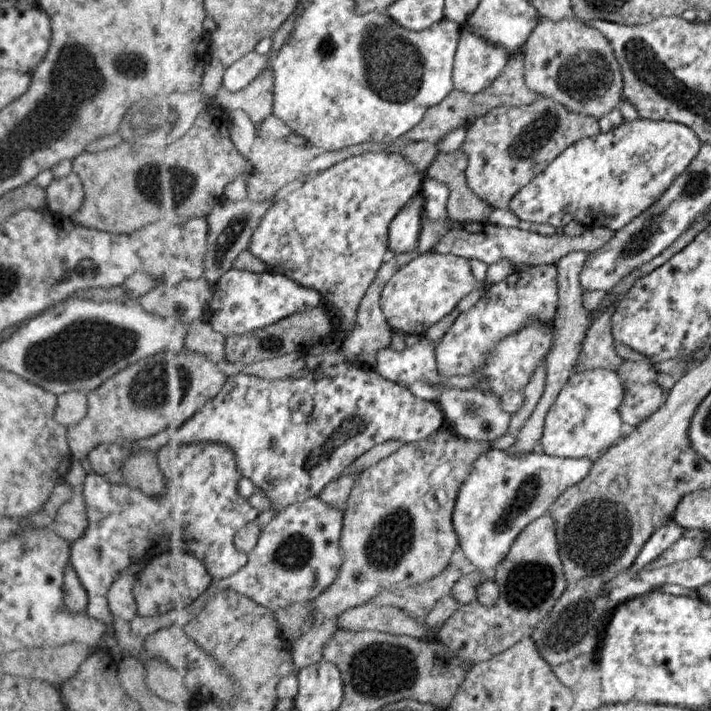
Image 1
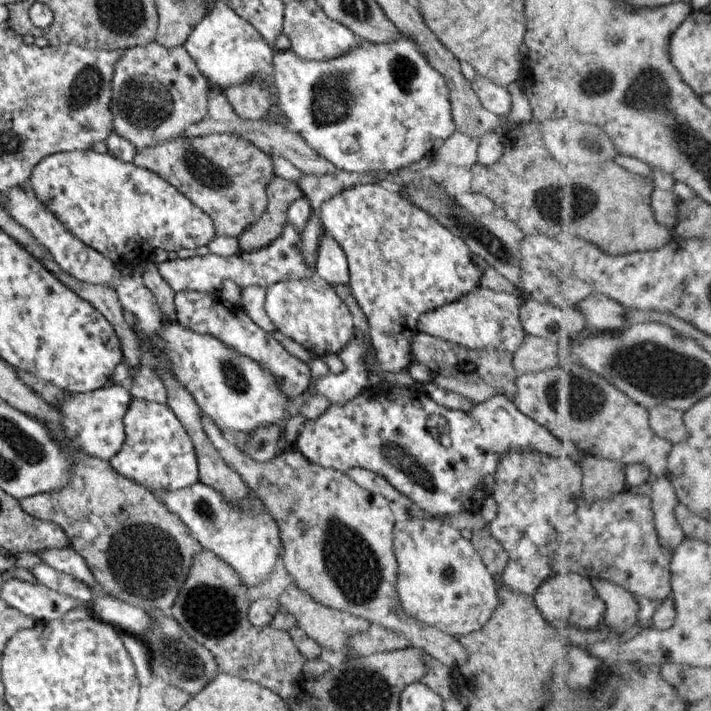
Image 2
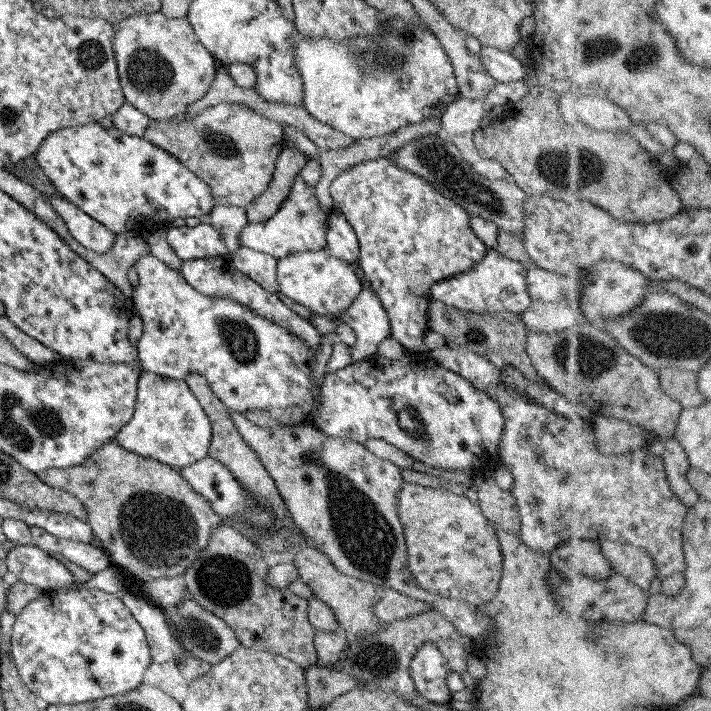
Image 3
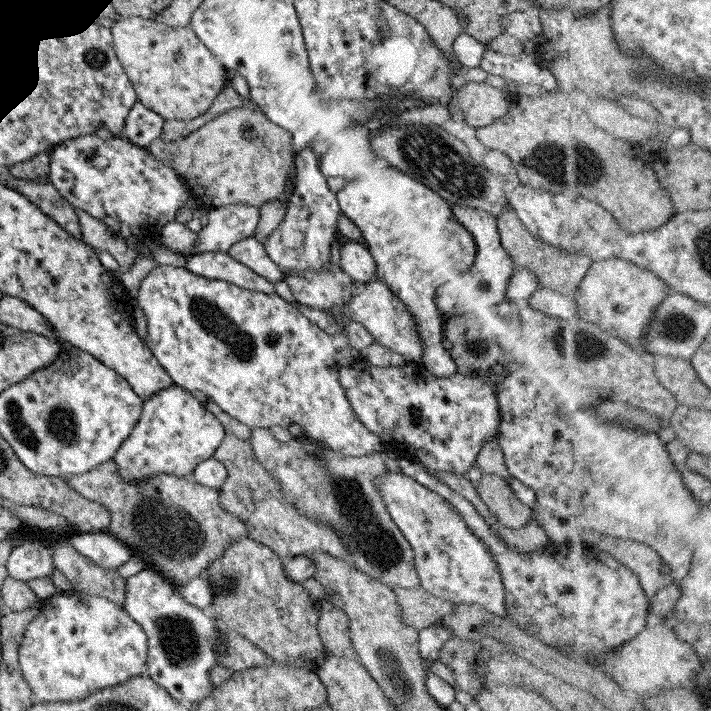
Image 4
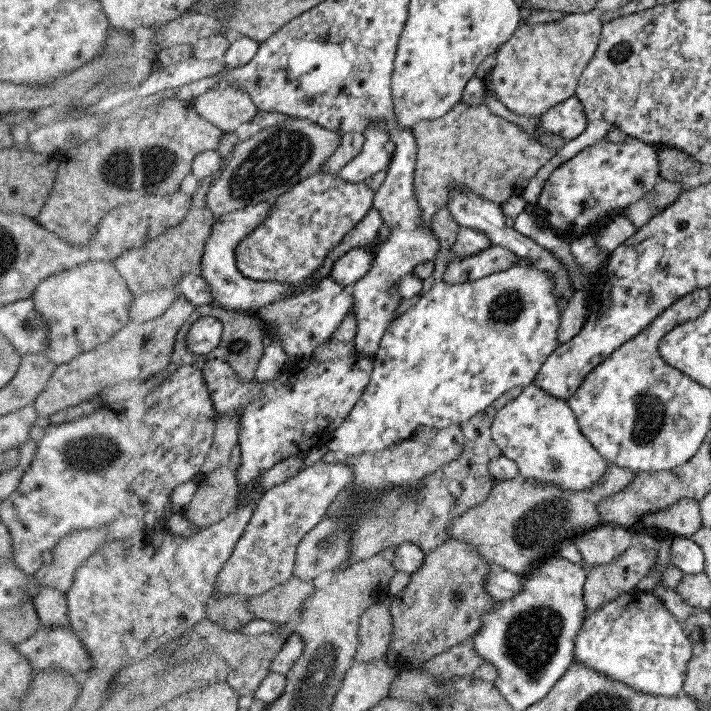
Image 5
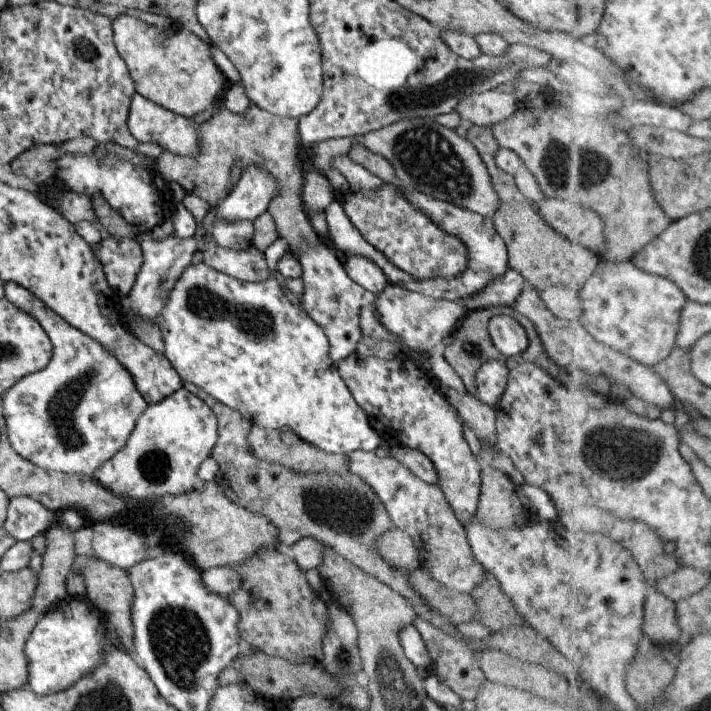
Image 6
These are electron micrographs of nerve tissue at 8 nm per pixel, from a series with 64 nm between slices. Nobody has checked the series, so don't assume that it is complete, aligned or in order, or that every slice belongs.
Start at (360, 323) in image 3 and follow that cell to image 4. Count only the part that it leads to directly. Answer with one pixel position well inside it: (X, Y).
(376, 308)

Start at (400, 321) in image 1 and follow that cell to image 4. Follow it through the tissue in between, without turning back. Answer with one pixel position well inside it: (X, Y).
(328, 290)

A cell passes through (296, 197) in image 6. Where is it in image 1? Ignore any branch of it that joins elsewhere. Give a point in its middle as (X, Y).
(507, 150)

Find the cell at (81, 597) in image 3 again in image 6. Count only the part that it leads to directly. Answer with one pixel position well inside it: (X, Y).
(69, 640)

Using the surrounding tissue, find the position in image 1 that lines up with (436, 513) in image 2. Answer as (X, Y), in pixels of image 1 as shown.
(302, 490)

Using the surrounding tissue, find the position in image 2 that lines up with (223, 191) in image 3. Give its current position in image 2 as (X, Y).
(216, 221)

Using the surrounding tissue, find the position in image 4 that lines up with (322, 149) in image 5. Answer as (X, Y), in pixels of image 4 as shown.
(384, 145)

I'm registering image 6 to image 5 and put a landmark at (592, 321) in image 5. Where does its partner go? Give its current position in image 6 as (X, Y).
(118, 321)

